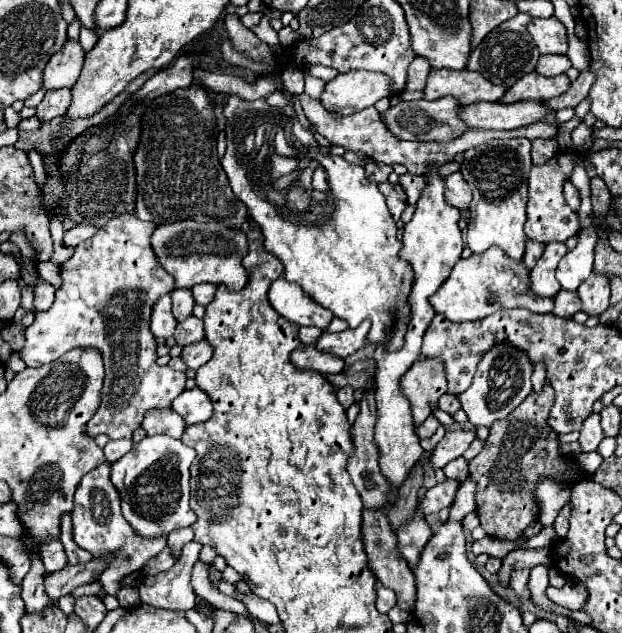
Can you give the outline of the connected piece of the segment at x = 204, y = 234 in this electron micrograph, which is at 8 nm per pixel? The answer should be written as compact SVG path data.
M192 219L166 223L154 231L152 249L160 265L176 279L176 287L194 287L184 283L224 283L230 291L240 291L248 283L248 271L242 265L242 257L248 253L248 241L242 229Z

